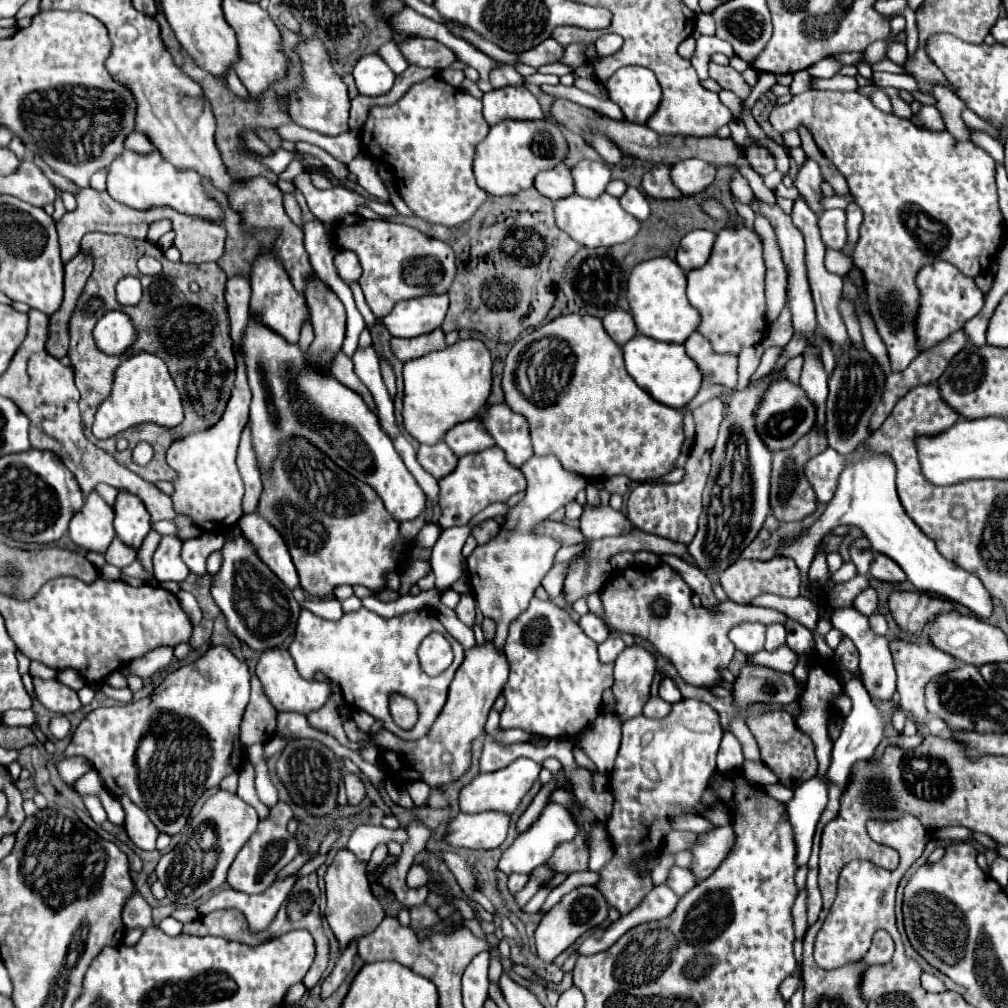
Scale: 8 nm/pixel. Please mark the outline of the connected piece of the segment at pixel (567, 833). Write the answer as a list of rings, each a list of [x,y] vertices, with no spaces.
[[[548,804],[540,814],[540,822],[534,822],[524,834],[518,834],[514,844],[502,854],[498,868],[506,876],[510,876],[510,874],[530,874],[534,868],[544,864],[552,856],[552,850],[560,842],[570,842],[576,836],[576,830],[578,830],[578,826],[576,826],[576,822],[572,822],[572,814],[570,814],[568,808],[564,808],[560,804]]]

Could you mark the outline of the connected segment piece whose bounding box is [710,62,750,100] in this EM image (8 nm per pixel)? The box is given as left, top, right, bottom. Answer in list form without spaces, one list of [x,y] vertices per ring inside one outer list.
[[[710,62],[710,78],[716,80],[722,86],[722,90],[730,90],[742,100],[748,98],[748,94],[750,94],[750,86],[744,82],[742,74],[736,72],[732,66],[718,66],[718,64]]]

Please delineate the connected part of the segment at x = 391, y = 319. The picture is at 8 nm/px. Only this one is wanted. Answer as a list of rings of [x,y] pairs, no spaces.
[[[448,294],[402,300],[382,320],[382,324],[392,336],[398,338],[414,338],[420,334],[428,334],[440,328],[448,310],[448,302]]]

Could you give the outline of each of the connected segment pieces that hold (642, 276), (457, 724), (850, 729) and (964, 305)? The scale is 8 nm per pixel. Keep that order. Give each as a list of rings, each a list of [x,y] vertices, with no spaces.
[[[652,258],[640,262],[632,270],[628,280],[628,302],[638,330],[654,340],[684,344],[688,336],[698,330],[700,314],[686,298],[686,272],[670,258]]]
[[[486,642],[484,646],[474,646],[466,650],[466,658],[450,684],[448,700],[424,738],[406,742],[394,736],[392,732],[378,730],[376,734],[370,734],[366,740],[352,744],[352,748],[358,752],[368,744],[376,746],[380,754],[378,760],[382,760],[382,770],[386,778],[400,786],[410,784],[414,780],[422,780],[430,788],[440,788],[444,784],[456,782],[470,770],[472,740],[484,732],[488,712],[492,710],[492,704],[502,692],[506,680],[508,680],[508,662],[504,662],[504,654],[496,652],[492,642]]]
[[[850,678],[848,682],[844,682],[844,692],[852,700],[852,712],[846,716],[846,722],[844,722],[844,728],[842,728],[840,738],[834,742],[834,748],[832,748],[832,764],[830,764],[830,770],[828,770],[828,778],[832,782],[836,782],[840,788],[846,786],[850,766],[854,762],[862,760],[862,758],[872,756],[874,750],[878,748],[880,740],[884,738],[884,730],[886,730],[886,720],[882,718],[882,714],[878,712],[878,708],[870,702],[870,698],[864,692],[864,686],[860,684],[858,678]]]
[[[944,260],[926,264],[916,274],[916,286],[920,290],[920,306],[918,306],[918,314],[916,314],[916,342],[918,342],[920,352],[940,344],[952,332],[960,330],[984,306],[984,294],[978,290],[974,280],[960,274],[960,270],[956,266],[952,266]]]

